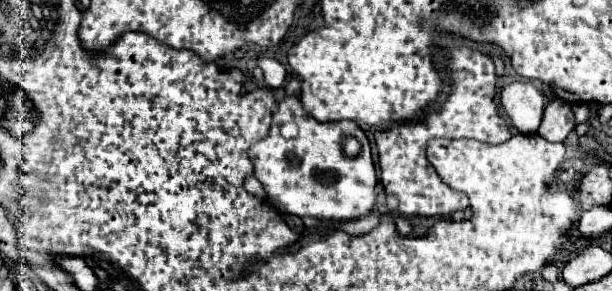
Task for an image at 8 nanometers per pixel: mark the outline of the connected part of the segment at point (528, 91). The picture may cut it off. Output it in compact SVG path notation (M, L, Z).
M508 83L500 91L500 105L518 133L536 133L540 127L546 93L534 83Z

